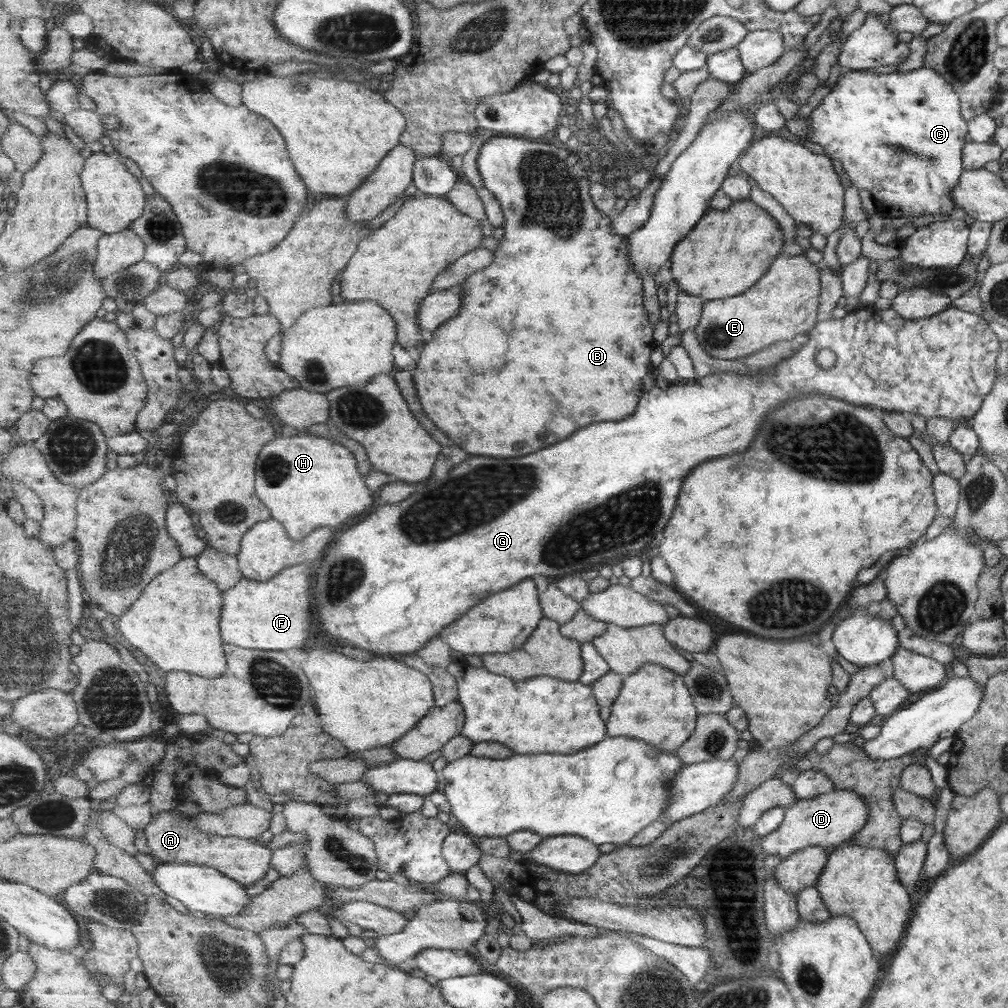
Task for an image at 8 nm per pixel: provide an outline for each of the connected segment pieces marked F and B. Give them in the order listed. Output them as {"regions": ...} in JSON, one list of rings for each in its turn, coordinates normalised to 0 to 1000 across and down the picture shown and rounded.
{"regions":[[[[305,560],[284,563],[265,577],[241,572],[233,583],[221,587],[221,635],[251,645],[300,644],[311,625],[309,573],[311,565]]],[[[484,133],[484,137],[476,147],[474,157],[480,186],[486,188],[498,204],[501,213],[499,224],[501,233],[497,236],[496,245],[490,249],[490,259],[487,260],[487,263],[482,268],[475,269],[475,271],[463,276],[462,281],[459,282],[460,297],[456,311],[438,323],[438,327],[434,326],[431,330],[432,335],[418,349],[418,357],[414,359],[412,379],[414,379],[414,387],[416,387],[418,399],[426,411],[426,415],[432,417],[447,433],[447,437],[451,437],[451,440],[455,440],[463,448],[475,450],[475,452],[495,452],[495,454],[509,452],[511,454],[511,452],[529,450],[537,444],[543,444],[543,442],[555,438],[555,437],[561,437],[570,427],[574,427],[582,421],[600,419],[600,417],[602,419],[604,417],[620,417],[624,411],[628,411],[632,407],[634,395],[638,391],[638,375],[646,369],[646,349],[648,349],[648,341],[652,340],[648,337],[648,323],[644,319],[640,300],[638,300],[638,278],[625,259],[624,233],[610,232],[607,220],[610,211],[600,215],[588,202],[586,190],[584,190],[584,174],[580,169],[576,169],[579,167],[576,165],[578,155],[552,141],[537,143],[537,141],[528,141],[525,138]]]]}

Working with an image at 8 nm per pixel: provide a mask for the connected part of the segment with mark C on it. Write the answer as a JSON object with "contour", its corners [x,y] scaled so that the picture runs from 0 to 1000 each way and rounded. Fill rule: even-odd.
{"contour":[[[916,65],[902,71],[886,71],[882,73],[864,72],[860,68],[855,70],[842,69],[835,73],[829,82],[825,85],[825,90],[822,90],[814,101],[802,114],[805,131],[799,134],[799,141],[804,141],[816,146],[816,153],[822,158],[831,159],[836,166],[842,181],[851,188],[860,188],[866,196],[869,210],[876,216],[900,216],[902,218],[918,219],[922,217],[938,216],[940,211],[947,206],[945,201],[945,188],[949,183],[955,165],[953,162],[953,149],[958,143],[956,137],[958,134],[958,120],[953,117],[952,101],[947,90],[932,75],[926,68],[921,68]]]}

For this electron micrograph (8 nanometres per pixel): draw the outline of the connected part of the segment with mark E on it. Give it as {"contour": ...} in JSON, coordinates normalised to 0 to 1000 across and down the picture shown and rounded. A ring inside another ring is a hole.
{"contour":[[[773,252],[755,276],[745,283],[745,288],[733,292],[729,296],[716,296],[698,299],[692,320],[687,325],[691,339],[696,346],[710,357],[727,358],[734,353],[741,354],[759,343],[765,343],[773,337],[785,337],[790,331],[797,331],[808,322],[811,313],[813,280],[811,272],[811,263],[805,262],[798,253]]]}

